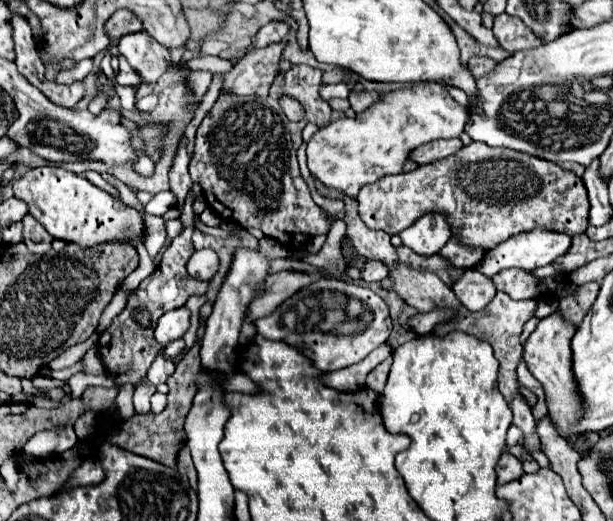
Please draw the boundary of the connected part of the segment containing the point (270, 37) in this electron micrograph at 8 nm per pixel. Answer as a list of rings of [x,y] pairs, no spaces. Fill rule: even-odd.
[[[269,22],[257,32],[253,48],[259,48],[263,44],[279,42],[279,40],[283,40],[287,36],[287,32],[289,32],[289,24],[285,24],[285,22]]]

